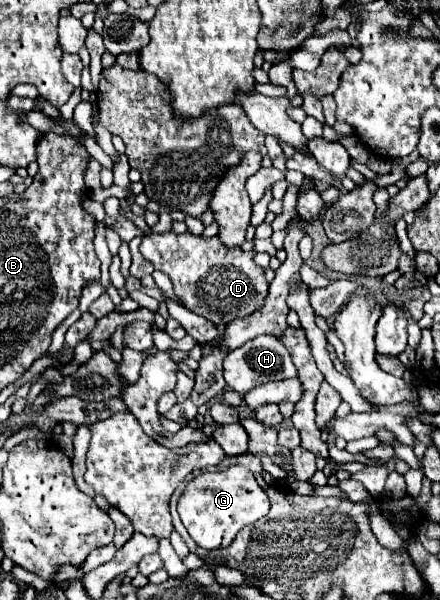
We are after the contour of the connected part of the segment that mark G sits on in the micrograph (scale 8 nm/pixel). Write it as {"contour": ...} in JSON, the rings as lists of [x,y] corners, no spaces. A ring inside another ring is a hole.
{"contour":[[[241,465],[197,475],[185,485],[177,505],[177,513],[185,529],[189,531],[191,539],[203,549],[227,547],[239,529],[243,529],[245,525],[253,525],[257,519],[267,515],[267,511],[267,493],[257,485],[253,473]]]}

